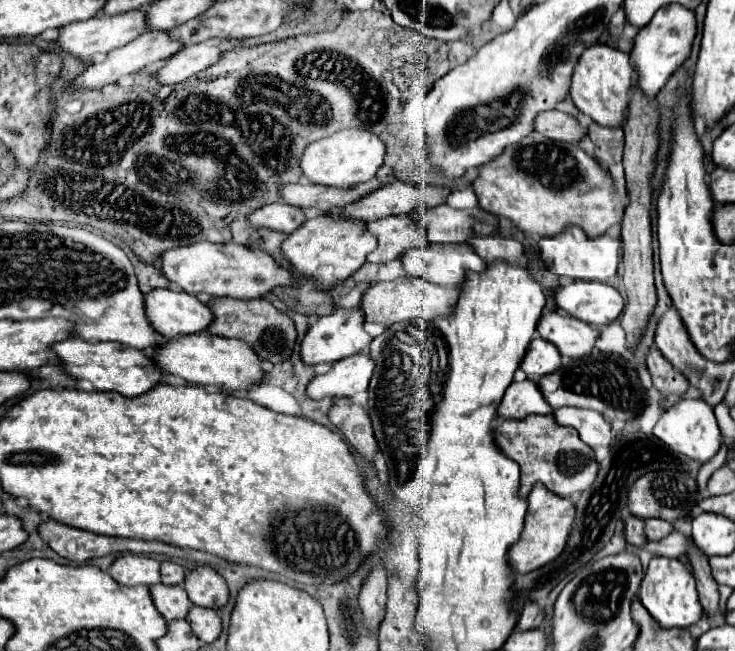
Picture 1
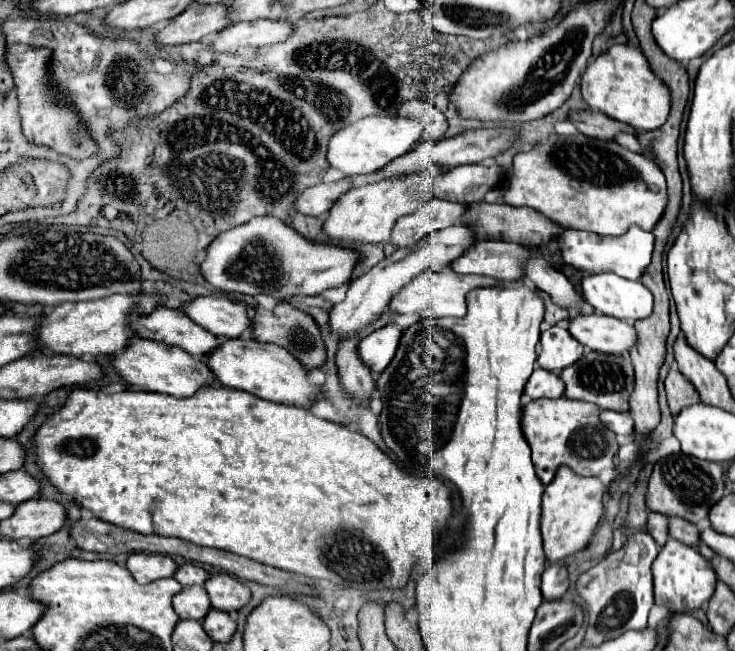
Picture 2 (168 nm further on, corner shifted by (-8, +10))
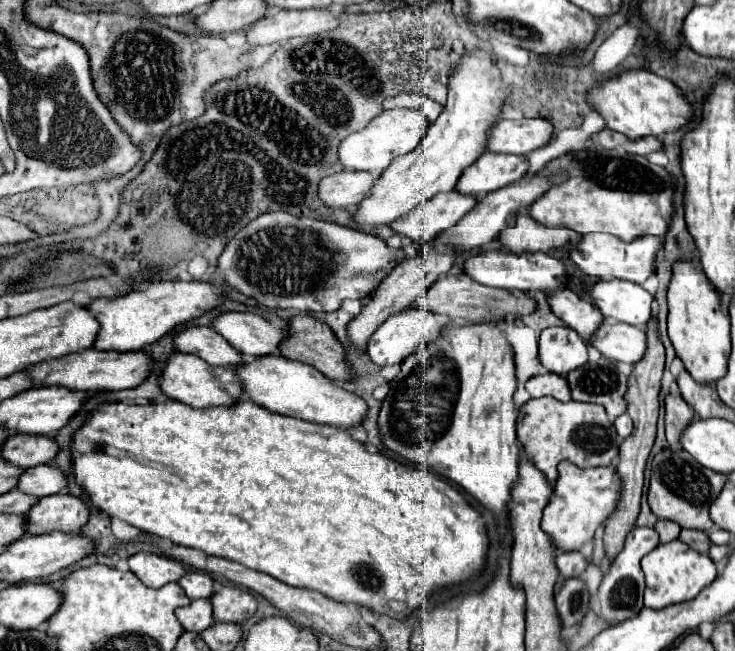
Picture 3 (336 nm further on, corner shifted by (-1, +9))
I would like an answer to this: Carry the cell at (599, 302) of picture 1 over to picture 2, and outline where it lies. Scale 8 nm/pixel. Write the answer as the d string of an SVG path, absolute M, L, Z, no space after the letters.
M611 272L583 276L581 296L597 312L619 320L647 318L653 310L653 296L641 282L623 280Z

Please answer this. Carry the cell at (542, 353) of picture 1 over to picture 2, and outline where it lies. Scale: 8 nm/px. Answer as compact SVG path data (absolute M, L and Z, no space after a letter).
M551 326L549 330L541 332L541 350L537 364L549 372L561 372L565 366L577 362L583 352L585 346L581 346L565 328Z

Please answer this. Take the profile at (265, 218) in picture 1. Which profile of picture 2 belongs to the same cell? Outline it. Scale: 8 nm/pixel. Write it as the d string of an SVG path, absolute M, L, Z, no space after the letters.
M341 178L339 182L311 186L303 194L297 196L293 206L295 206L295 210L299 210L305 216L323 218L323 216L327 216L327 210L333 206L333 202L351 188L351 184L353 184L351 178Z

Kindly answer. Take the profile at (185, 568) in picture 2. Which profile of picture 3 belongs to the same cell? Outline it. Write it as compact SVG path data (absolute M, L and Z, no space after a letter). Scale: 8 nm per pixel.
M190 571L178 583L190 599L208 599L214 593L214 579L200 571Z

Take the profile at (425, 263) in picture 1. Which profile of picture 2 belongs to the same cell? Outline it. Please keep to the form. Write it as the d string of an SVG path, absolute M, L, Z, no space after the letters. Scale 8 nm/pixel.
M477 240L467 254L455 258L449 264L459 274L481 274L501 282L513 282L523 278L523 262L527 250L521 244L501 240Z

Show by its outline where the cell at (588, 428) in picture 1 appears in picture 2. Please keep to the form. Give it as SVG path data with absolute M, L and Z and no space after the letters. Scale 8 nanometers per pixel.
M599 410L599 418L603 426L607 426L615 434L631 434L633 432L633 418L625 416L615 410Z

